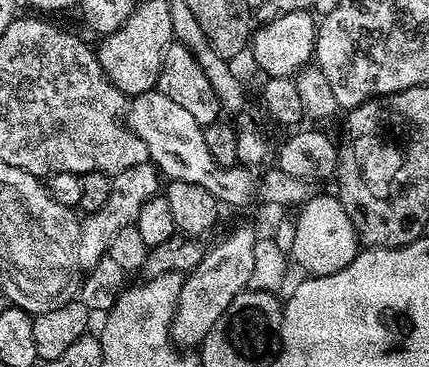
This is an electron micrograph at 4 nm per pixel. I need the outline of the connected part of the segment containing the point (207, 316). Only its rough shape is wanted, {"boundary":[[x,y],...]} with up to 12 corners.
{"boundary":[[236,228],[187,273],[172,339],[192,350],[251,285],[258,233]]}

